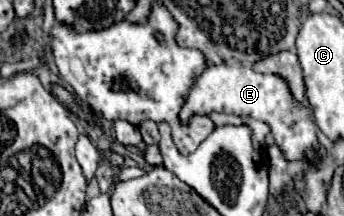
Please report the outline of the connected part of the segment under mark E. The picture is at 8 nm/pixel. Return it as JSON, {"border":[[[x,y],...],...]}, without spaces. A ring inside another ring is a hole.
{"border":[[[240,62],[210,66],[200,76],[196,76],[188,100],[180,112],[180,120],[186,122],[192,114],[208,114],[212,110],[234,116],[250,116],[266,122],[276,136],[276,144],[288,160],[304,158],[308,150],[318,148],[316,128],[310,120],[310,110],[306,106],[298,106],[292,100],[288,84],[280,76],[258,74],[250,66],[242,66]]]}

